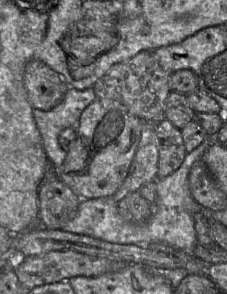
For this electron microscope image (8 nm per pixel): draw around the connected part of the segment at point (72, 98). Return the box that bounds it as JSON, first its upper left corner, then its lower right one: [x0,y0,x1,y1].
[32,88,95,178]

